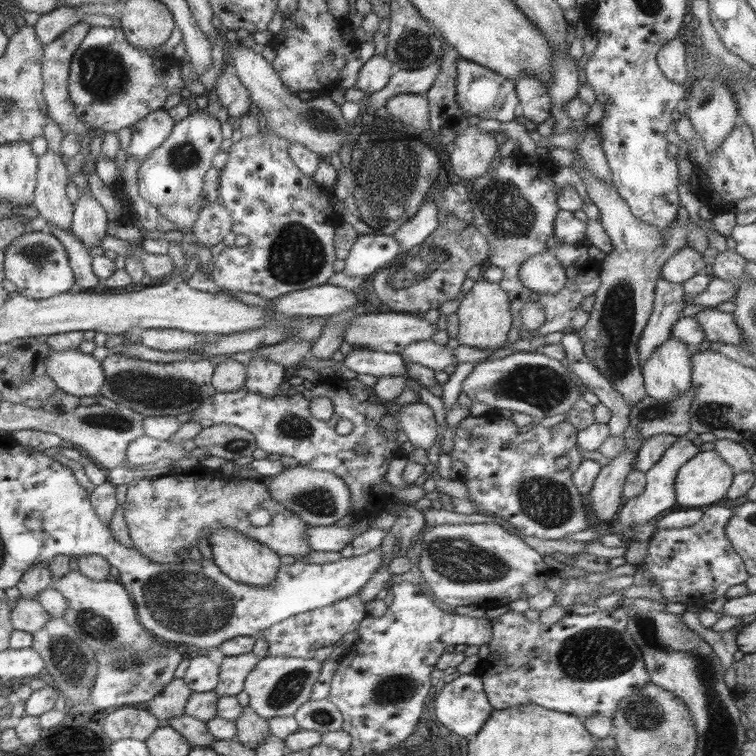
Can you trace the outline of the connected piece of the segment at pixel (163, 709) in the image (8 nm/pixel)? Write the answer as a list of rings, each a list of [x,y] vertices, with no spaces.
[[[175,678],[149,702],[148,712],[159,722],[159,727],[167,725],[167,720],[184,714],[185,704],[191,694],[182,680]]]

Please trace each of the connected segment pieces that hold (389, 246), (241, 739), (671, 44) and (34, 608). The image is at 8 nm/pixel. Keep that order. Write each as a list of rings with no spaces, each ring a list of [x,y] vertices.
[[[361,234],[351,245],[344,259],[343,274],[349,277],[367,277],[385,268],[385,264],[400,254],[399,245],[391,235]]]
[[[249,706],[242,708],[234,724],[237,729],[236,742],[249,749],[257,749],[270,736],[267,720],[255,715]]]
[[[678,37],[669,40],[657,50],[656,59],[661,74],[667,80],[683,85],[685,78],[687,78],[685,42]]]
[[[19,596],[14,608],[10,609],[10,623],[13,630],[22,630],[29,634],[43,628],[49,616],[50,614],[37,601],[25,596]]]

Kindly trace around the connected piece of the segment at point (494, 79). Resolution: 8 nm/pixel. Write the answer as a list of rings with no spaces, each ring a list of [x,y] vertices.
[[[461,57],[455,61],[455,68],[457,68],[455,99],[464,114],[471,114],[471,116],[477,116],[480,119],[493,119],[499,122],[509,122],[516,118],[515,106],[517,106],[518,102],[514,82],[511,79],[505,79],[499,73]]]

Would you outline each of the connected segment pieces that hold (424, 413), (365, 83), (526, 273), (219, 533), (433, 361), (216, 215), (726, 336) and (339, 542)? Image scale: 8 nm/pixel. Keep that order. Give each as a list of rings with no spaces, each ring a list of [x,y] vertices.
[[[414,402],[402,405],[395,414],[407,441],[415,448],[424,448],[427,452],[437,436],[437,424],[431,408],[424,403]]]
[[[372,55],[361,65],[358,72],[356,86],[365,93],[381,90],[387,84],[395,68],[393,62],[385,56]]]
[[[548,251],[531,256],[518,271],[519,283],[534,292],[534,295],[557,294],[566,285],[565,272],[555,265]]]
[[[217,528],[207,537],[207,544],[210,547],[212,560],[219,567],[219,570],[231,580],[241,582],[241,584],[265,586],[275,578],[277,568],[281,566],[280,556],[275,554],[271,548],[267,548],[265,544],[261,544],[261,542],[257,542],[257,540],[237,532],[237,530]]]
[[[431,340],[411,342],[398,353],[403,358],[409,358],[411,362],[426,366],[434,372],[442,371],[448,364],[453,364],[453,350]]]
[[[216,201],[201,208],[191,230],[198,242],[211,246],[221,243],[232,232],[231,224],[229,212]]]
[[[707,307],[697,312],[693,317],[698,320],[709,343],[727,343],[743,348],[742,331],[738,328],[731,313]]]
[[[353,524],[339,527],[310,526],[305,530],[305,543],[309,550],[322,550],[325,552],[339,552],[345,544],[353,540]]]

